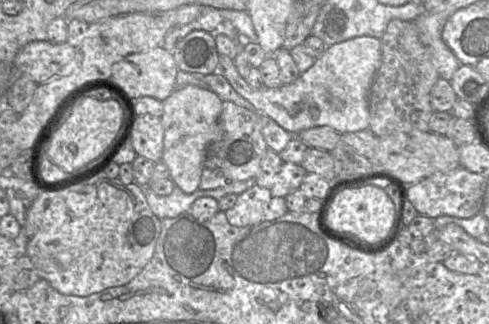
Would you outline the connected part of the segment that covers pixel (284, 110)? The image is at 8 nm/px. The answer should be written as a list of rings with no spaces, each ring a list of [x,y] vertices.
[[[360,36],[328,46],[314,64],[293,83],[277,88],[252,88],[238,73],[234,61],[219,54],[219,70],[232,88],[282,128],[297,136],[302,131],[329,126],[339,134],[369,129],[368,96],[381,65],[381,40]]]

